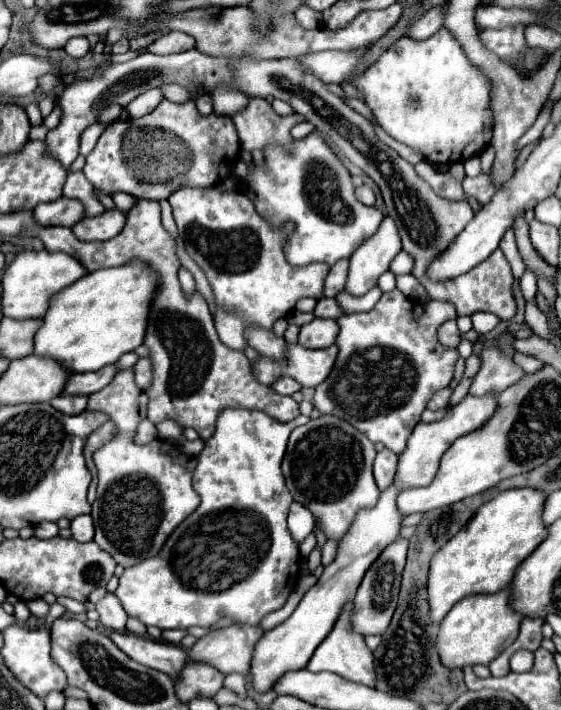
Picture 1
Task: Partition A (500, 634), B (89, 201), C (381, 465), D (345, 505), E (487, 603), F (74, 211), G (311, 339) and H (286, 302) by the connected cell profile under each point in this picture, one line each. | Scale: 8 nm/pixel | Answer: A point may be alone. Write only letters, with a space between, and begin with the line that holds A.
A E
B
C
D
F
G
H

